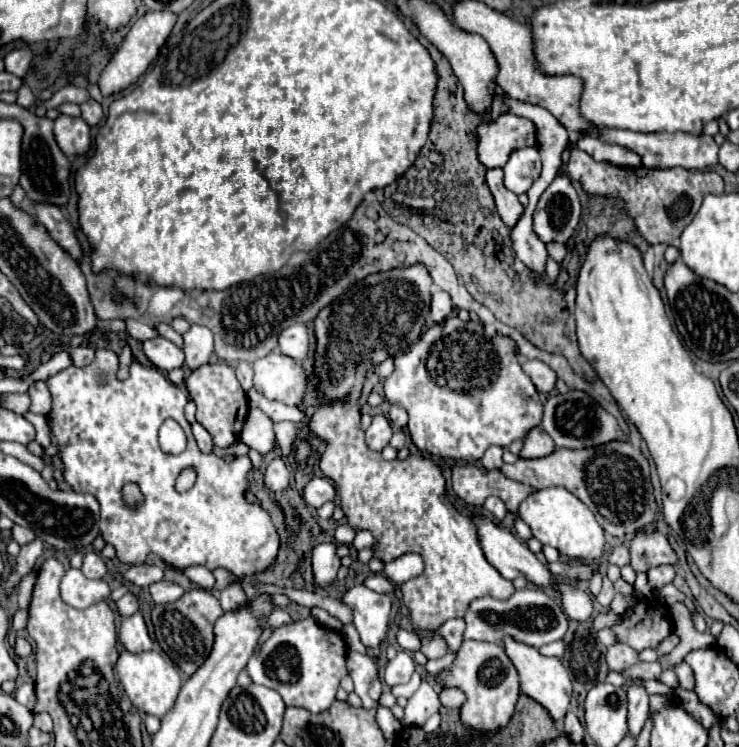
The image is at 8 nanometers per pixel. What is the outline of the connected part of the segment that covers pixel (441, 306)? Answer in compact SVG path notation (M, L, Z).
M432 287L432 301L430 301L430 321L442 323L450 313L454 313L452 299L446 291L440 291L438 287Z

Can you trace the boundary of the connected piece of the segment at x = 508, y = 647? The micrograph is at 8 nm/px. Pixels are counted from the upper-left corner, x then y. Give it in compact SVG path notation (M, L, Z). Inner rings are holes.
M506 635L502 639L504 651L510 657L510 661L514 663L514 667L518 669L520 675L520 691L532 699L536 699L540 705L544 705L548 709L548 713L552 715L552 719L556 721L558 729L562 731L562 719L570 707L570 695L572 695L572 683L570 683L570 675L566 671L566 667L562 665L562 659L558 657L546 657L542 655L536 647L526 645L510 635Z

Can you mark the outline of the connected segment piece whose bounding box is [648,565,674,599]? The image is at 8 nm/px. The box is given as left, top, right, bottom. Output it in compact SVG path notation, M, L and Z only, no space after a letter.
M660 565L660 567L654 567L648 571L648 581L654 589L654 595L658 599L658 589L666 583L672 583L674 579L674 565Z

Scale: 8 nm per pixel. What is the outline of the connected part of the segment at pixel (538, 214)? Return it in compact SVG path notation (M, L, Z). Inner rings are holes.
M560 175L542 193L534 211L534 231L544 243L566 243L580 221L580 199L566 175Z

